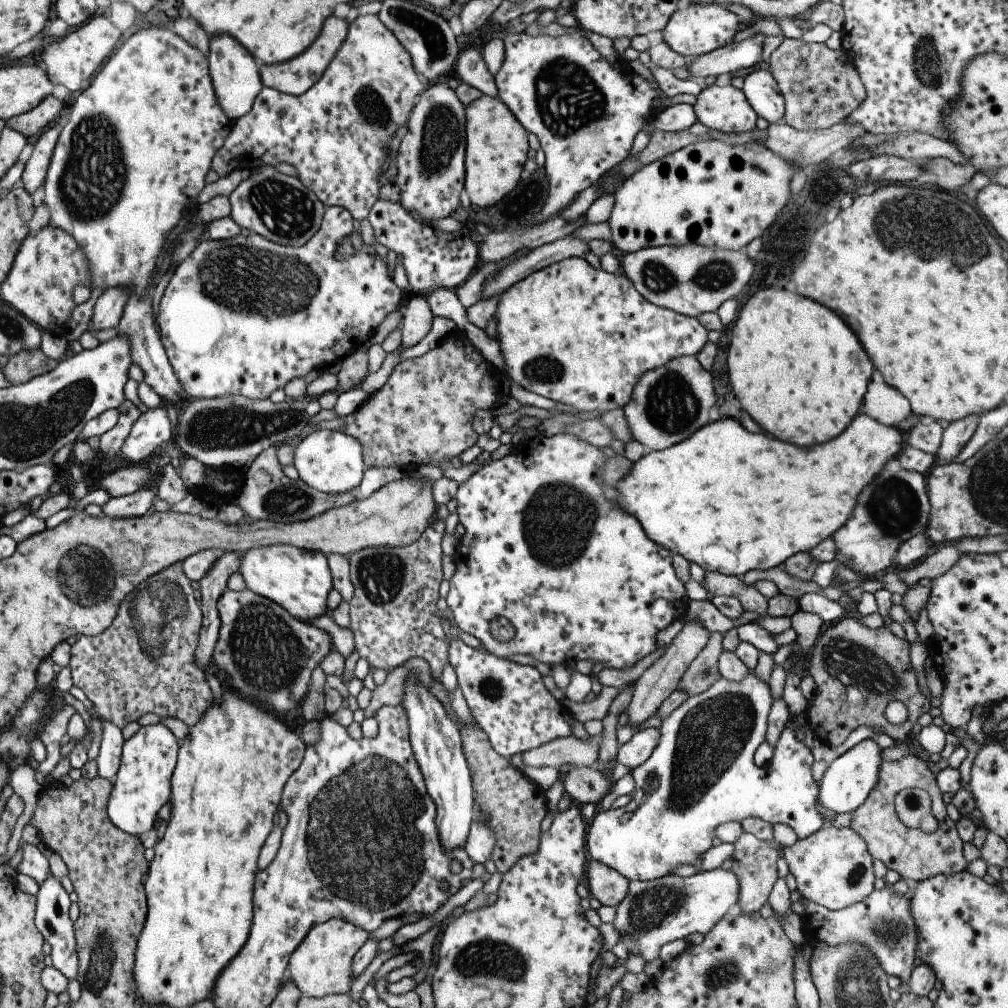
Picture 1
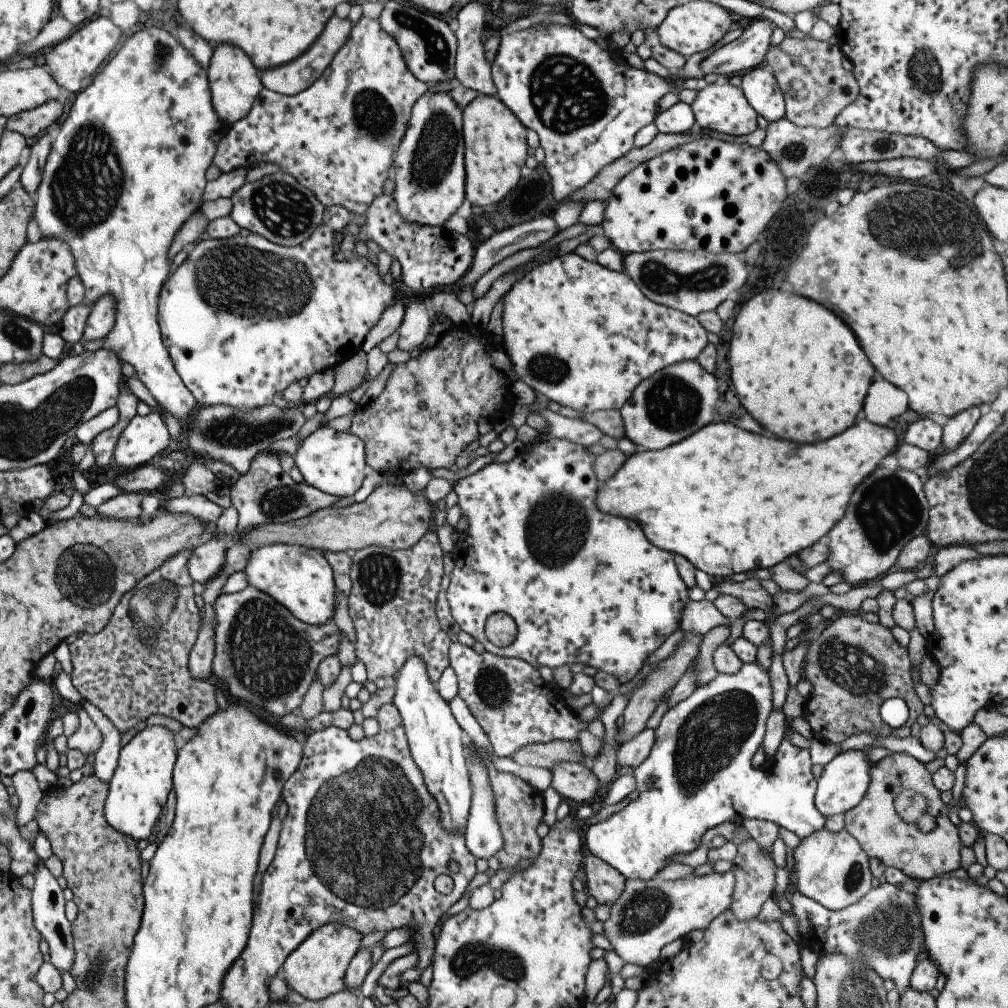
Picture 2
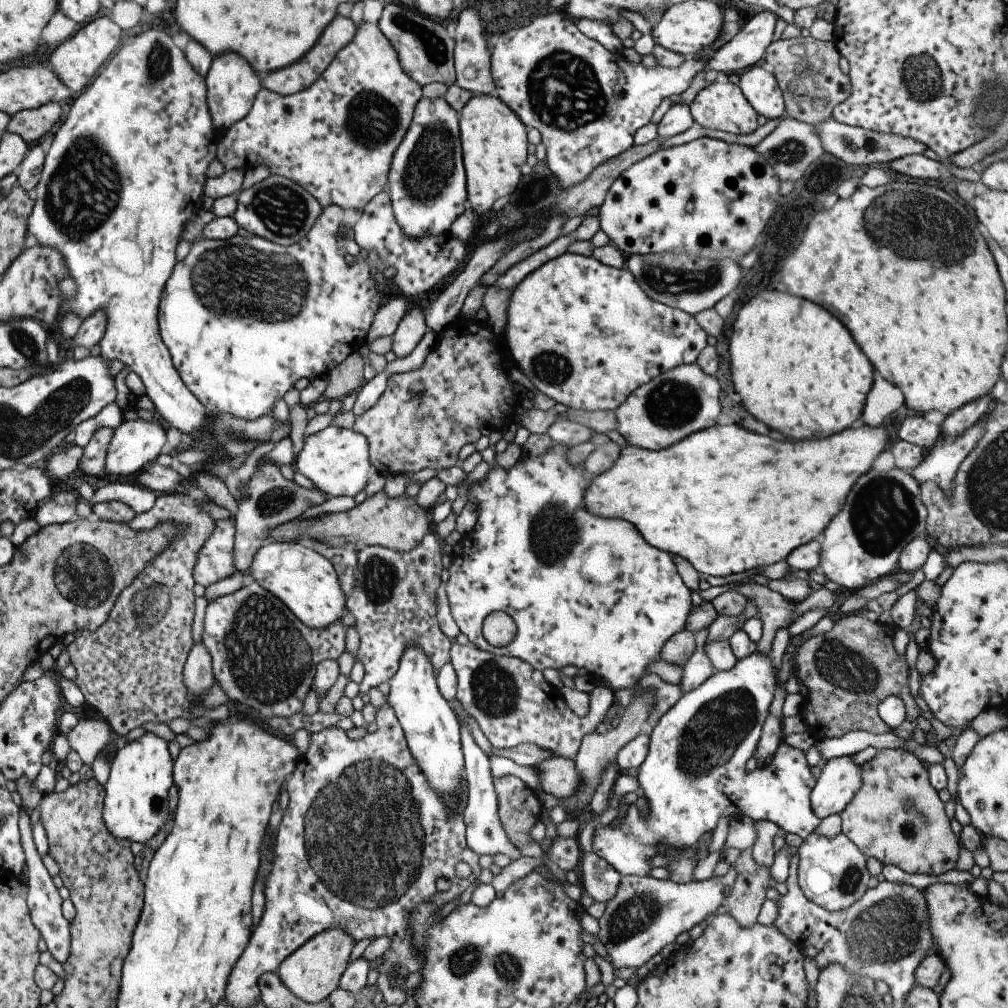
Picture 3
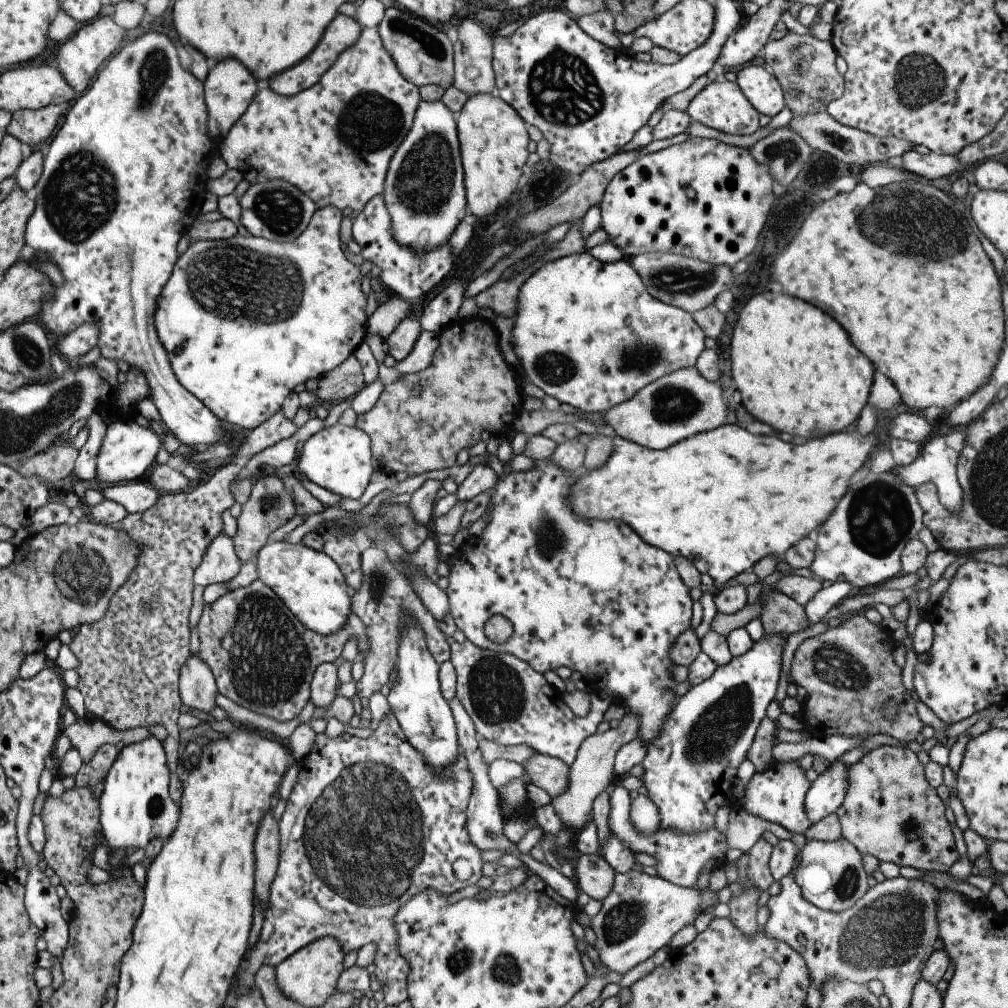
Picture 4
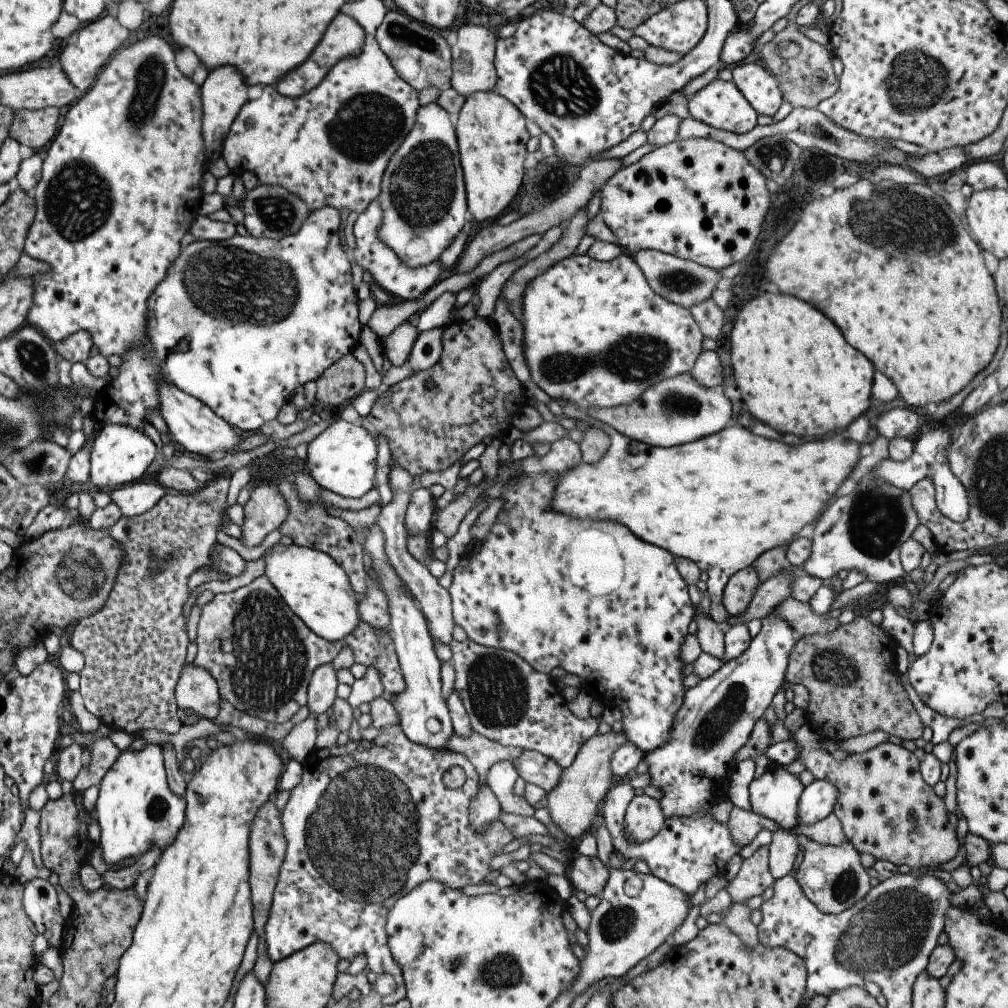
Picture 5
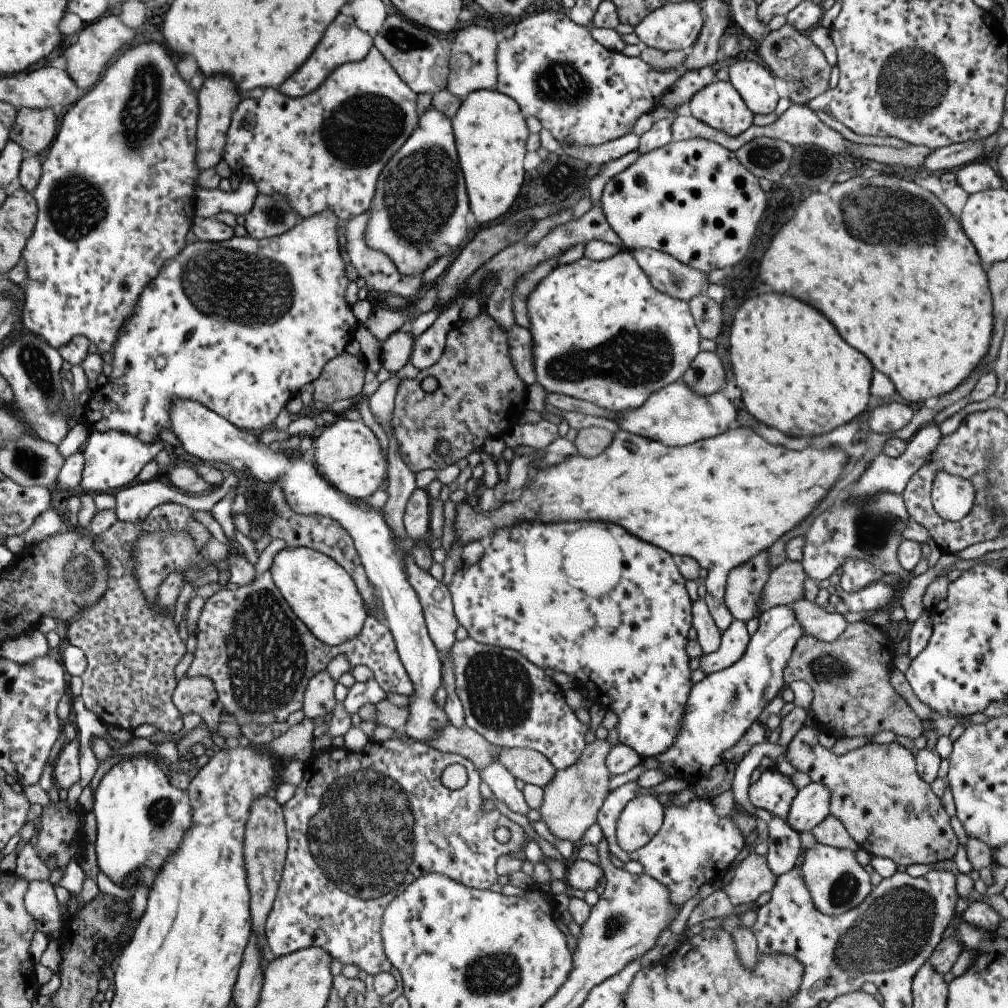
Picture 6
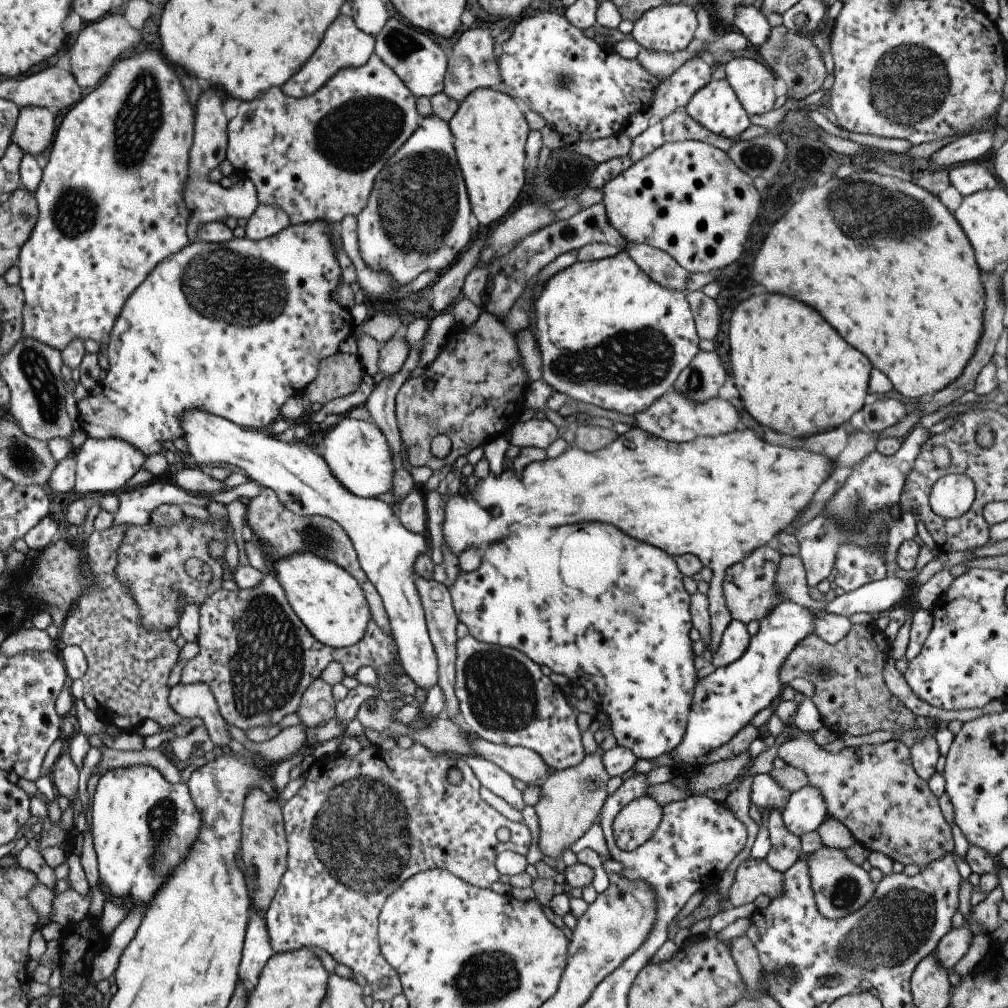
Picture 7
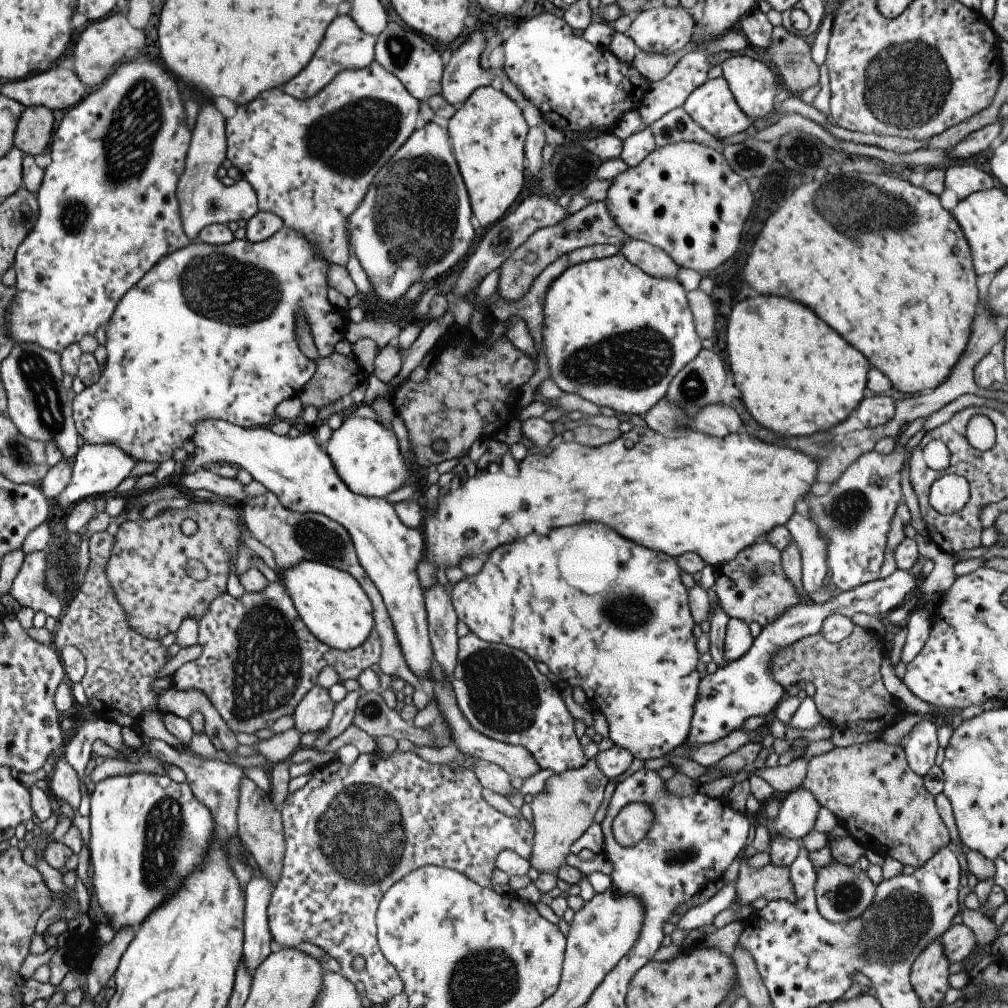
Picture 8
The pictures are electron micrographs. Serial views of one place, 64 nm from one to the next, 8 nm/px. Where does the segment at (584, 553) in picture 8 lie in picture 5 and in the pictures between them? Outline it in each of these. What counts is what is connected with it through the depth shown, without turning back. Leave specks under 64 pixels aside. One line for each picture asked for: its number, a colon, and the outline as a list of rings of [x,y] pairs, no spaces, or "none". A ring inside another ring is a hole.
5: [[[543,472],[537,476],[523,474],[517,478],[509,478],[501,486],[503,508],[497,514],[495,524],[489,528],[489,534],[481,542],[477,554],[463,552],[463,556],[459,558],[457,566],[451,572],[453,580],[451,580],[451,586],[447,588],[447,592],[451,596],[453,622],[455,622],[455,626],[463,628],[463,632],[467,634],[467,640],[471,640],[479,646],[485,646],[485,648],[513,652],[519,658],[523,658],[533,670],[537,670],[541,674],[549,674],[553,668],[563,668],[567,674],[577,674],[581,678],[581,690],[589,692],[593,700],[599,700],[605,708],[619,708],[619,712],[623,716],[623,730],[621,732],[625,732],[627,742],[633,742],[645,754],[649,754],[655,748],[665,744],[665,740],[669,736],[669,728],[673,726],[673,716],[679,710],[683,696],[685,696],[685,690],[681,686],[683,662],[679,662],[677,654],[679,654],[679,646],[681,646],[683,638],[687,636],[687,626],[693,620],[695,606],[689,602],[687,584],[683,582],[683,578],[677,572],[677,564],[675,564],[673,554],[669,554],[667,550],[657,548],[649,542],[635,538],[625,526],[621,526],[617,522],[611,522],[611,520],[609,522],[573,520],[573,518],[563,516],[561,512],[553,510],[549,506],[549,500],[553,500],[553,496],[555,496],[559,478],[561,478],[561,474],[549,474],[549,472]]]
6: [[[539,520],[515,522],[509,528],[499,528],[493,534],[489,534],[485,542],[485,550],[475,564],[471,566],[461,564],[461,568],[455,570],[449,582],[449,594],[453,602],[453,614],[459,626],[467,630],[469,638],[485,646],[515,650],[541,670],[553,668],[555,672],[565,672],[567,676],[573,676],[577,680],[577,686],[587,690],[591,704],[599,704],[617,716],[619,744],[627,744],[643,760],[663,754],[675,742],[679,734],[679,722],[685,710],[685,702],[689,700],[689,690],[693,686],[689,682],[689,668],[687,668],[689,658],[685,656],[685,644],[689,640],[687,630],[693,628],[693,616],[691,616],[693,602],[685,592],[685,578],[679,574],[677,558],[673,558],[663,548],[657,548],[655,544],[645,544],[633,538],[631,534],[627,534],[621,526],[609,522],[549,522],[549,524]]]
7: [[[587,522],[587,524],[571,524],[571,526],[559,526],[559,528],[547,528],[543,532],[537,532],[533,528],[527,530],[525,536],[509,534],[505,540],[493,542],[481,550],[481,564],[473,572],[463,572],[453,580],[449,594],[453,600],[453,610],[459,620],[459,624],[465,624],[469,630],[469,636],[483,644],[493,644],[501,648],[511,648],[523,652],[531,662],[537,666],[547,666],[551,674],[563,674],[569,678],[571,686],[583,686],[587,690],[587,700],[603,712],[609,722],[611,722],[611,734],[617,740],[617,746],[633,750],[637,758],[653,760],[661,754],[669,754],[677,748],[681,738],[685,736],[685,724],[691,708],[691,696],[697,684],[697,676],[693,670],[693,652],[691,652],[691,640],[689,640],[689,630],[693,628],[691,622],[691,612],[689,612],[689,594],[683,590],[681,584],[683,574],[677,568],[677,560],[669,556],[667,552],[643,544],[639,540],[633,540],[631,536],[619,532],[617,528],[609,524],[599,524],[599,522]]]

